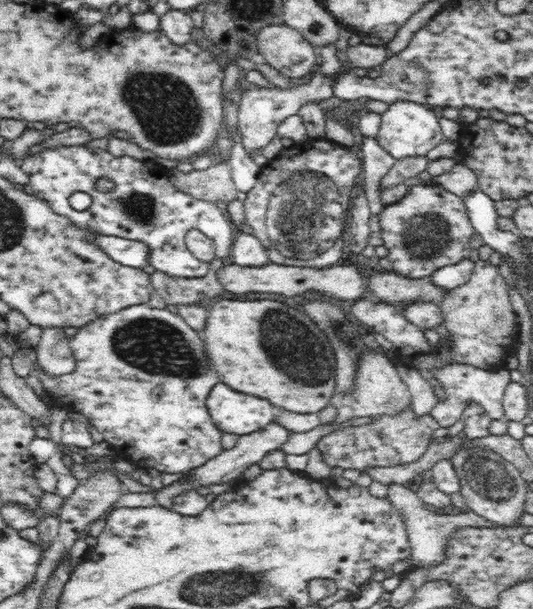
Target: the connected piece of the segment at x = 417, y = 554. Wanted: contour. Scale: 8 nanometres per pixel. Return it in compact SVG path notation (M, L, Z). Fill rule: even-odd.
M390 484L387 498L391 501L392 506L395 506L396 512L401 514L407 529L412 564L410 568L440 565L446 558L447 540L457 529L465 529L469 526L499 528L495 523L485 520L485 518L474 514L472 511L465 514L451 514L451 516L443 514L441 517L435 517L432 512L425 508L425 502L419 499L419 495L404 484Z

